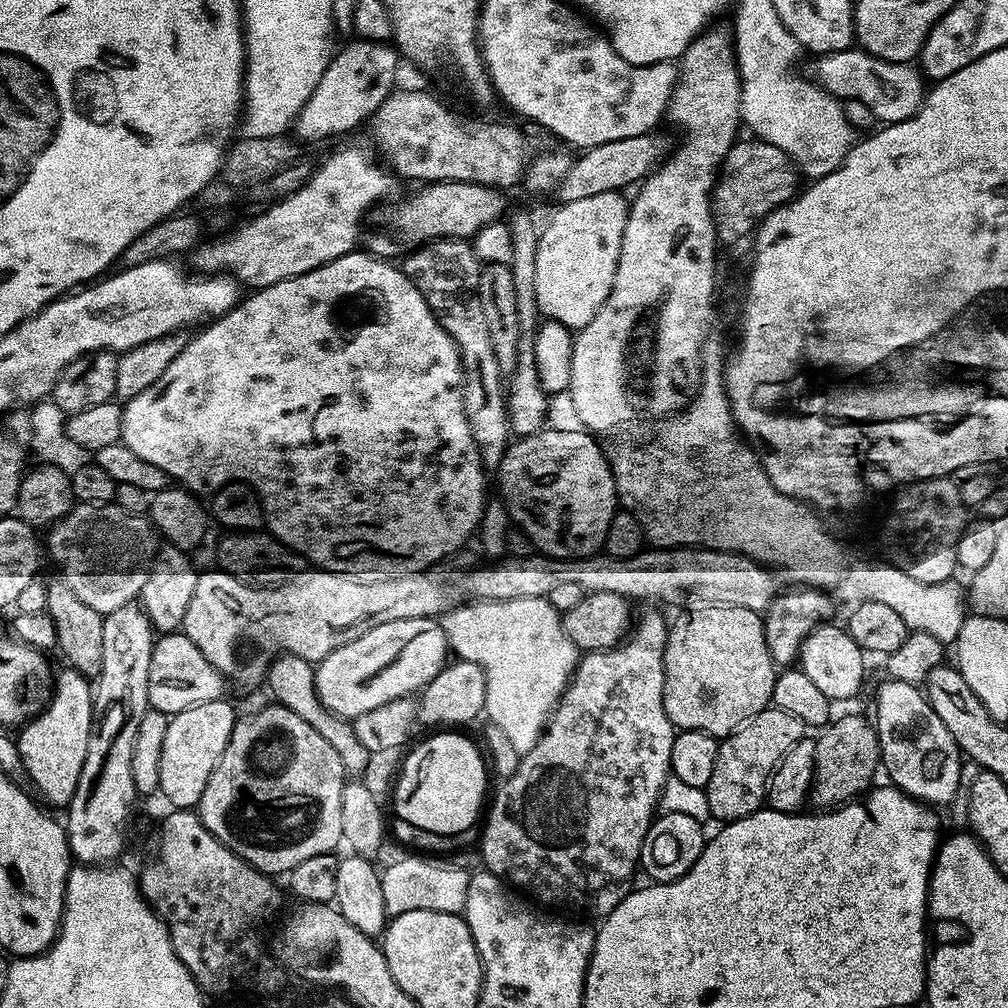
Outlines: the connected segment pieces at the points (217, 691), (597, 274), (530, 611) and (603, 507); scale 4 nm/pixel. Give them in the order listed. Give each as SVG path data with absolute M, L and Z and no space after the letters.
M177 630L161 635L152 645L150 658L150 678L148 679L148 707L162 710L168 717L186 710L190 706L198 706L207 700L218 700L225 695L226 681L221 672L190 642L183 631Z
M607 192L560 204L552 221L543 225L536 247L534 290L537 309L547 319L579 330L594 319L606 302L616 280L622 234L628 221L630 204L622 197L620 192Z
M542 596L538 598L510 598L509 600L474 600L467 604L459 604L458 607L443 613L442 623L444 625L444 633L448 636L449 649L459 659L469 660L484 668L484 673L486 674L486 702L484 703L484 712L487 719L498 724L503 733L510 738L511 745L514 746L518 753L529 752L540 741L540 735L544 733L544 725L548 723L548 717L551 716L553 708L560 703L560 696L563 694L564 689L568 687L568 681L571 680L578 663L577 646L574 642L570 642L570 638L564 633L564 621L561 613L557 612L556 607Z
M545 427L533 436L519 437L509 443L498 469L500 492L515 527L532 539L543 555L570 560L597 555L604 547L606 530L618 511L616 479L612 477L609 457L596 445L597 437L587 431Z

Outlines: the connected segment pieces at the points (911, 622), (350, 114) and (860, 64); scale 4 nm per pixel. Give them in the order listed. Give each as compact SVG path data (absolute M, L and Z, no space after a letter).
M898 566L894 572L884 572L884 580L864 580L864 592L872 592L872 596L876 596L874 602L890 606L912 632L924 632L941 643L950 644L960 633L966 615L966 596L963 587L961 590L956 583L951 580L942 584L923 584Z
M356 38L353 41L329 59L328 69L322 74L314 94L297 116L294 133L300 139L312 142L354 129L363 121L365 123L393 91L397 49L379 40Z
M856 46L841 52L829 52L817 60L820 61L816 64L815 79L820 87L841 101L857 100L858 103L865 104L881 120L881 125L900 124L903 120L909 120L925 103L925 77L921 69L911 63L892 63L872 56Z

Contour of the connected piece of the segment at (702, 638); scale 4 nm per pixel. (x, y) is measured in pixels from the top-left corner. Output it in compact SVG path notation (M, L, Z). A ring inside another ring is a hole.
M718 604L715 606L696 606L691 610L684 610L676 621L671 621L668 637L666 638L666 650L664 651L664 709L670 718L673 728L686 732L705 732L717 738L723 738L735 732L741 724L745 724L752 716L757 716L763 708L772 704L772 691L774 682L778 675L778 665L773 660L766 634L764 633L764 616L761 613L743 608L742 606L726 606Z

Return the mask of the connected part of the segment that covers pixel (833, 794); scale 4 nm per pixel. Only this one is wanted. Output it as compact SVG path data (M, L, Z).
M846 714L835 717L819 731L821 734L815 739L815 778L810 793L817 807L826 810L839 807L869 789L868 782L881 761L879 731L871 724L860 714Z

